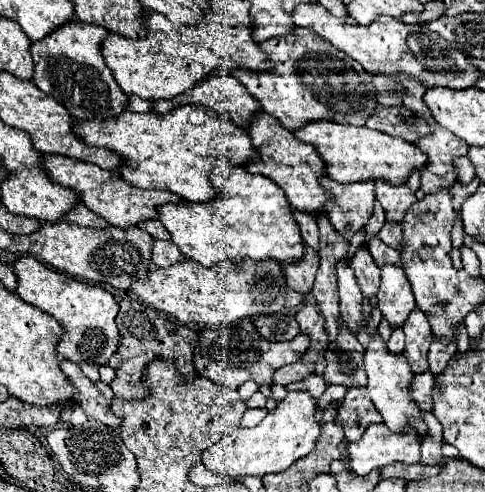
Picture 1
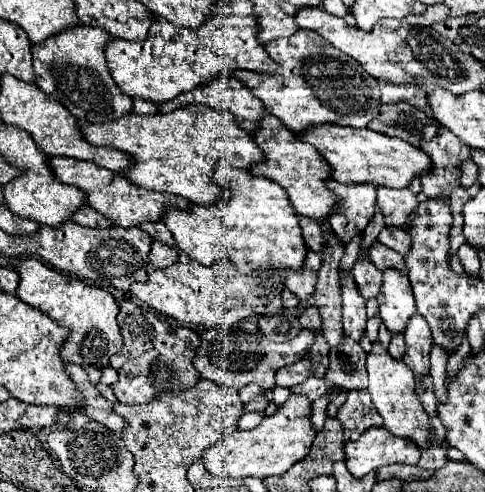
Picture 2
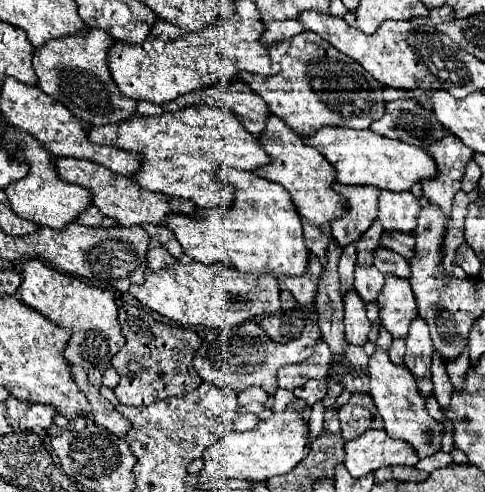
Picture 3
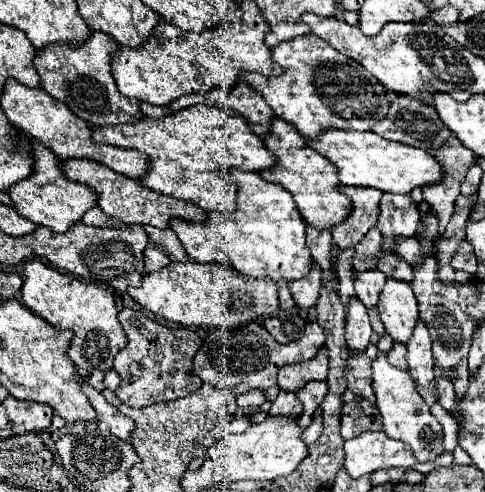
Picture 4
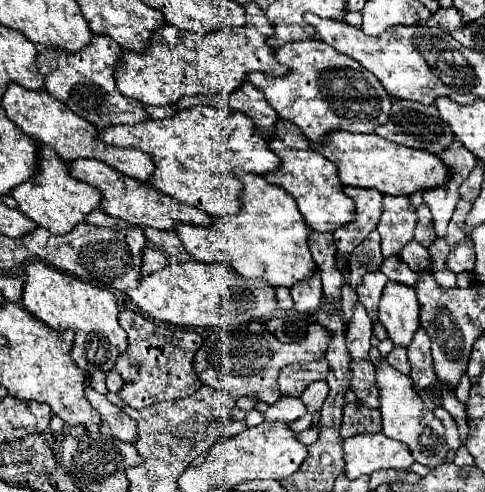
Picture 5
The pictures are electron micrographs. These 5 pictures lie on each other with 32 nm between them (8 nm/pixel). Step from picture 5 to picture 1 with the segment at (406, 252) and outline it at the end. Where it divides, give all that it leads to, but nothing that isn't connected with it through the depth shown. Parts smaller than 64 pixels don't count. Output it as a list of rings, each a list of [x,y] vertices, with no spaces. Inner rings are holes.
[[[386,222],[386,224],[382,226],[378,238],[380,238],[386,246],[400,250],[400,248],[402,248],[402,226],[400,226],[400,224],[394,224],[394,222]]]

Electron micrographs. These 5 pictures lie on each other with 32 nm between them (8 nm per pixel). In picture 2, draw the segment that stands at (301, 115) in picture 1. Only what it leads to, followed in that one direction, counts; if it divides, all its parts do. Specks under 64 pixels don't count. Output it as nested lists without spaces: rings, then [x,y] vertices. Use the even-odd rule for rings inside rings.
[[[298,30],[294,36],[274,40],[264,46],[270,58],[278,64],[276,74],[236,72],[236,78],[266,106],[266,112],[278,116],[296,134],[318,124],[338,124],[366,128],[368,122],[380,116],[378,80],[372,80],[356,60],[332,48],[312,30]]]

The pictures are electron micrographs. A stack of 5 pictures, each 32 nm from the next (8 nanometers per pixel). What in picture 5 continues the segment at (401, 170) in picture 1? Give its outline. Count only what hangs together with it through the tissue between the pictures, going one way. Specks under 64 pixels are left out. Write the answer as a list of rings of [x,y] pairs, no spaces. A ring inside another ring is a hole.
[[[330,132],[326,144],[312,144],[312,148],[338,166],[338,176],[344,186],[372,188],[386,196],[410,196],[418,190],[432,190],[444,186],[452,176],[450,168],[436,154],[404,148],[376,134]]]

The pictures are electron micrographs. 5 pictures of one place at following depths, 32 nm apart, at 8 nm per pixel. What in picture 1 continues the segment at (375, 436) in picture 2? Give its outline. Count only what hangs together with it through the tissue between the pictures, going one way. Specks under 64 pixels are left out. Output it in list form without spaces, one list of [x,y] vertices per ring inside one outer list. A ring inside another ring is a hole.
[[[374,424],[358,442],[348,444],[348,458],[348,468],[356,476],[366,476],[392,462],[416,464],[420,462],[420,440],[412,434],[396,436],[384,424]]]

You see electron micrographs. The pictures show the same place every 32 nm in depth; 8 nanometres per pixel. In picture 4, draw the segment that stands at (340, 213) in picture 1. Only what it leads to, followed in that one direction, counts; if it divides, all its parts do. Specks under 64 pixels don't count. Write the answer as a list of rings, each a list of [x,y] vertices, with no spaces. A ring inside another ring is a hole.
[[[340,186],[340,190],[352,198],[354,210],[348,220],[340,222],[334,230],[334,244],[340,250],[354,248],[370,228],[376,226],[378,216],[380,216],[380,198],[382,192],[376,192],[372,188],[352,188],[352,186]]]

